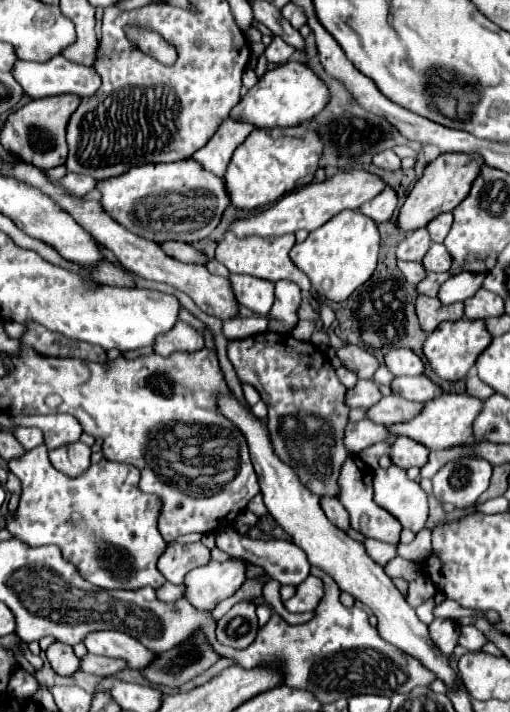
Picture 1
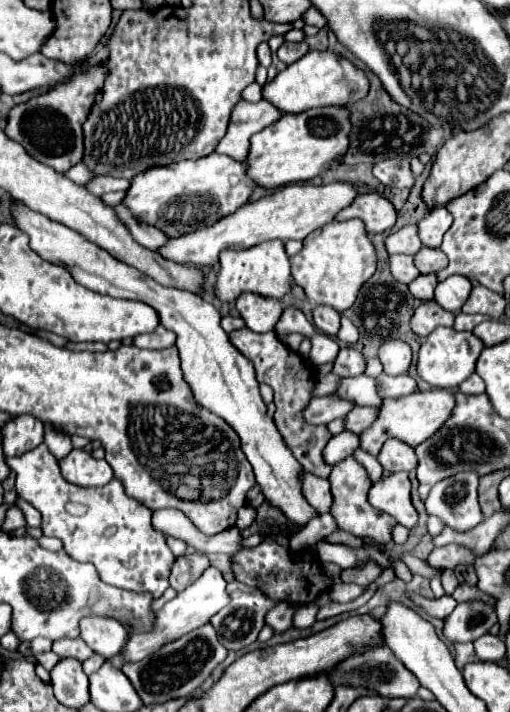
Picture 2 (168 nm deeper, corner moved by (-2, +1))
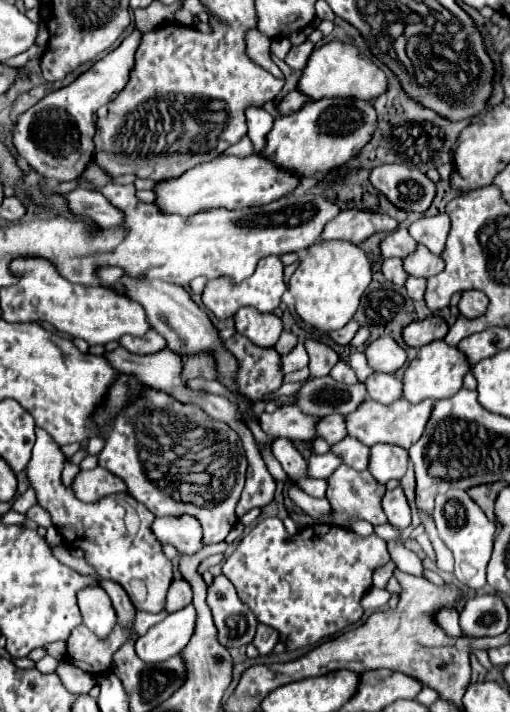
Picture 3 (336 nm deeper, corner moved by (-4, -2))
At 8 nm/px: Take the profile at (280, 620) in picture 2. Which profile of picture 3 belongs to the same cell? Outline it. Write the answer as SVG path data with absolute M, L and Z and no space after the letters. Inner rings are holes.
M259 624L257 628L257 634L255 634L255 640L251 642L261 656L269 654L273 650L273 646L279 642L279 634L273 630L273 628L267 628L265 624Z

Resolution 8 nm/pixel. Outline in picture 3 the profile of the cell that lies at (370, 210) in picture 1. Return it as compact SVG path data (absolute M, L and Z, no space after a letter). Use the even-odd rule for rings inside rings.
M345 210L335 216L327 228L323 230L321 240L343 240L351 244L361 244L375 232L393 232L397 222L387 214L377 212L361 212L361 210Z

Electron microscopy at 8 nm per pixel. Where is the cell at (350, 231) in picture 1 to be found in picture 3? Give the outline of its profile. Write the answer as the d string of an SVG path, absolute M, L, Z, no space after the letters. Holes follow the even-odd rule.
M317 242L307 248L299 268L289 278L289 292L295 300L297 316L315 330L333 332L343 328L357 312L359 298L371 282L371 262L367 254L349 242Z

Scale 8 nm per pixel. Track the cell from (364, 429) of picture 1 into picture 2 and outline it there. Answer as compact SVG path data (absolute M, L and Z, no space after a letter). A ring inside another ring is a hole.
M343 431L339 435L333 435L331 441L325 447L325 461L329 465L335 465L337 461L343 461L345 457L353 455L361 445L361 437L349 431Z

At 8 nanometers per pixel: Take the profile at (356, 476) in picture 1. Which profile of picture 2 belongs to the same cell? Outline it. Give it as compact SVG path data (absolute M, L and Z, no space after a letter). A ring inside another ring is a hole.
M351 455L345 461L339 461L337 465L333 465L333 471L329 475L329 483L331 483L331 495L333 495L333 507L331 507L331 515L335 517L339 529L349 531L357 537L369 537L377 543L389 543L393 541L393 525L397 525L397 521L393 517L389 517L387 513L381 513L379 509L373 509L367 501L367 493L371 487L371 479L365 471L365 467Z

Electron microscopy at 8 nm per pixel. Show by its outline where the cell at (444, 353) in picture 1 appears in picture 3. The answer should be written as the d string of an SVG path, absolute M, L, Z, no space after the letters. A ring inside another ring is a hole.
M435 340L423 348L419 348L417 356L409 362L405 374L403 374L403 398L409 402L421 402L421 400L439 400L449 398L463 386L463 376L469 372L469 364L465 356L453 348L447 346L443 340Z

